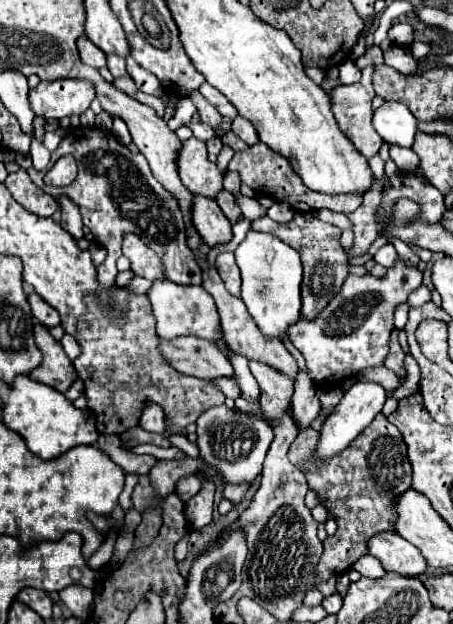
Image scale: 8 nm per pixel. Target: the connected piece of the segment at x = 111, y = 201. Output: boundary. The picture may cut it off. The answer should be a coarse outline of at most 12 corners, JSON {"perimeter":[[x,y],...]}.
{"perimeter":[[70,129],[68,195],[108,249],[98,281],[112,285],[120,235],[158,253],[178,285],[200,285],[178,201],[148,161],[106,129]]}

